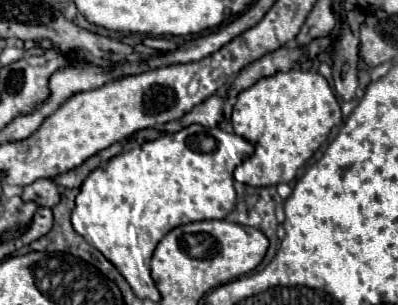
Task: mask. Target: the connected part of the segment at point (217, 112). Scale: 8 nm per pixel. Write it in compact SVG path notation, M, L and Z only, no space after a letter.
M211 96L203 104L197 104L191 112L187 112L181 120L179 126L191 126L191 124L201 124L201 126L215 126L223 118L223 106L227 104L227 98L223 96Z

